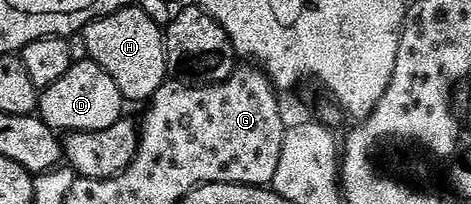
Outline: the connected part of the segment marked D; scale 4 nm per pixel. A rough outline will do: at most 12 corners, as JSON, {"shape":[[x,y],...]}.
{"shape":[[72,63],[42,88],[37,115],[56,133],[100,131],[124,118],[113,77]]}

